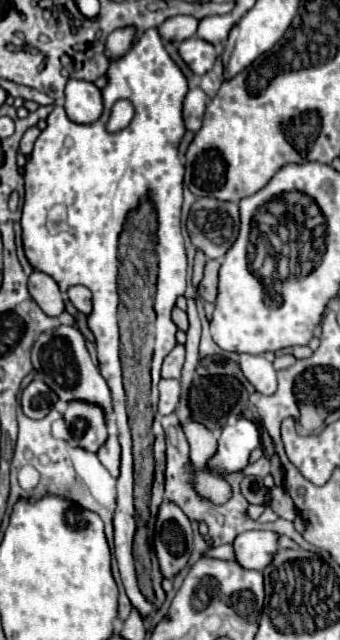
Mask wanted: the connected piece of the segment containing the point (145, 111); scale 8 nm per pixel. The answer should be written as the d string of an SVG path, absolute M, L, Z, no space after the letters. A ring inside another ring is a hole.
M156 28L146 30L140 40L128 50L120 60L114 60L106 72L108 84L102 90L104 110L102 116L92 124L74 124L68 120L64 106L54 106L50 112L48 128L38 136L30 162L24 166L24 208L22 208L22 242L28 262L34 270L50 274L62 290L82 284L90 288L94 296L94 310L88 316L88 326L96 336L96 350L100 372L112 390L112 412L118 424L118 440L122 446L122 462L118 476L118 506L114 512L114 544L120 576L126 594L134 608L140 610L144 618L154 614L154 610L164 602L164 590L160 586L162 574L158 560L152 554L154 566L154 592L156 600L146 600L140 592L136 570L134 570L134 534L136 534L136 510L134 510L134 470L132 470L132 440L126 416L122 367L120 360L120 335L118 326L118 240L122 232L128 210L136 206L136 198L152 186L156 202L160 202L160 242L156 252L160 254L160 274L156 282L156 314L160 316L160 326L156 326L156 354L152 360L152 410L154 410L154 460L156 472L152 482L150 510L156 514L160 502L164 500L164 466L166 466L166 442L164 430L160 426L160 414L156 412L158 402L158 380L160 366L166 354L176 346L176 324L170 312L176 298L186 292L187 254L180 234L180 208L182 208L182 178L184 166L178 158L178 144L186 132L182 124L182 102L188 94L188 80L180 66L166 52L160 32ZM126 98L134 106L134 118L124 130L110 134L106 132L106 122L110 108L116 100ZM54 208L62 208L64 218L52 216Z

